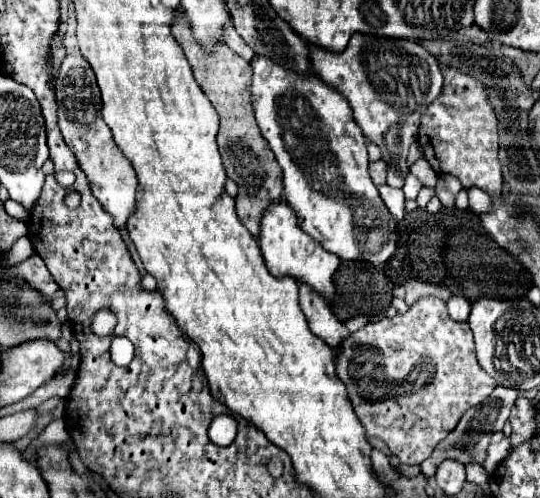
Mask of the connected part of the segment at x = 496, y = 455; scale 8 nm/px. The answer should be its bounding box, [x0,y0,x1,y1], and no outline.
[483,438,511,474]

